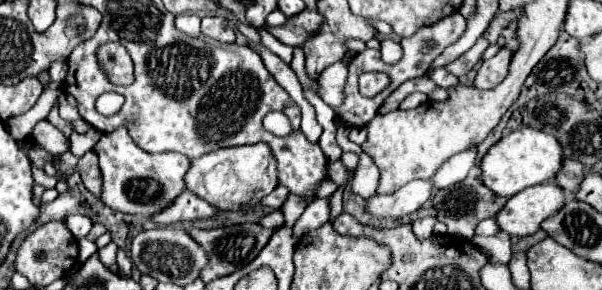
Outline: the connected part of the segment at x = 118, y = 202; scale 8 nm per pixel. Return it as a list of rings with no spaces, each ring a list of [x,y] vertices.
[[[126,127],[104,133],[96,143],[94,153],[100,157],[100,169],[104,177],[102,201],[120,213],[150,219],[152,215],[164,211],[186,189],[184,175],[190,169],[190,159],[178,153],[146,153],[130,139]]]

